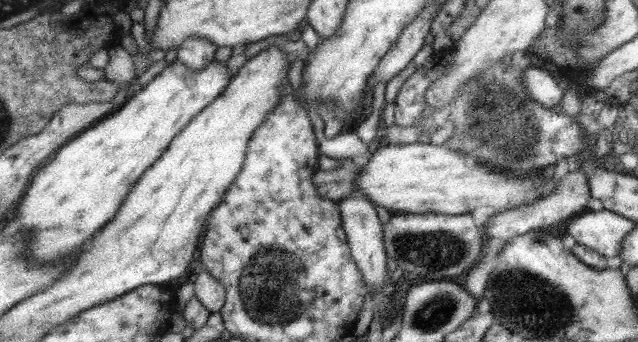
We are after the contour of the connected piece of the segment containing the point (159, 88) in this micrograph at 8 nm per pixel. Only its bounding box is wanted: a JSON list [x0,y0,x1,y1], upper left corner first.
[17,58,231,263]

